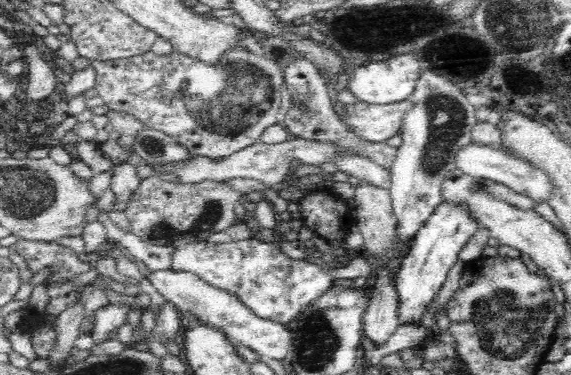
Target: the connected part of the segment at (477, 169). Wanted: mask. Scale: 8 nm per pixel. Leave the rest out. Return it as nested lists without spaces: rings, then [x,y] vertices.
[[[475,143],[464,145],[457,150],[454,163],[461,172],[482,182],[493,181],[525,195],[535,202],[546,202],[551,197],[551,180],[545,176],[543,169],[533,168],[531,164],[513,157],[497,146],[484,146]]]

